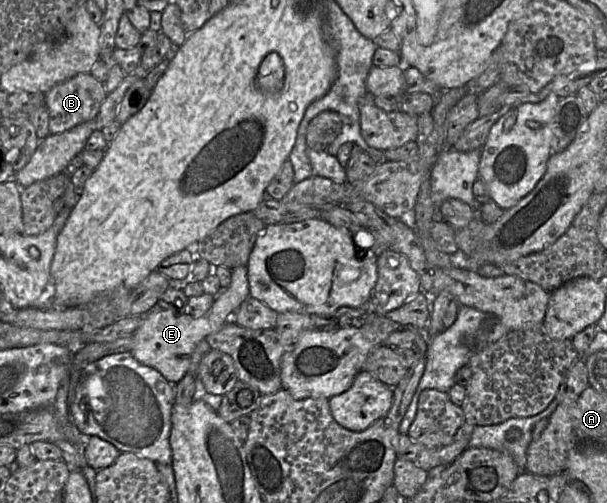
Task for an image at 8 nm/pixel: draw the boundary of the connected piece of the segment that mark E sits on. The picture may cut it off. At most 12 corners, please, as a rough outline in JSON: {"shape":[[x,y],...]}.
{"shape":[[247,266],[202,317],[154,305],[131,353],[177,384],[198,343],[248,297]]}

